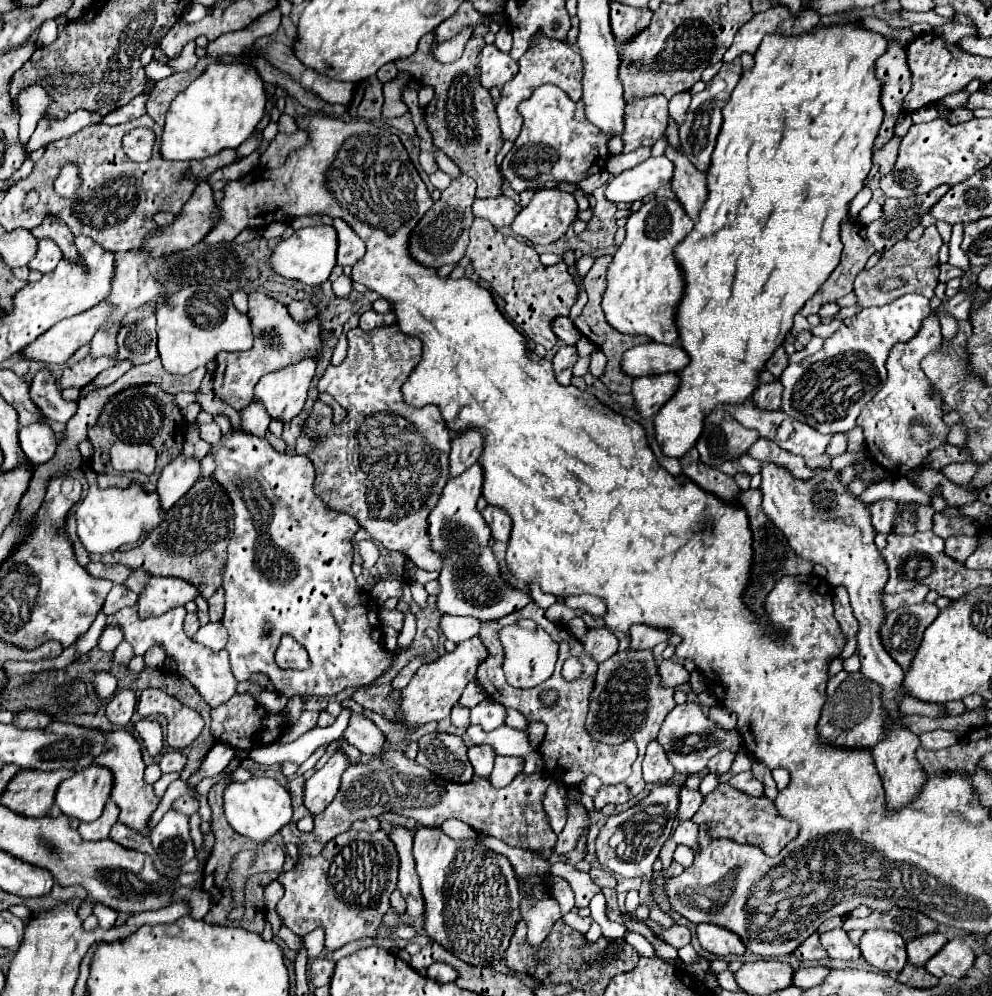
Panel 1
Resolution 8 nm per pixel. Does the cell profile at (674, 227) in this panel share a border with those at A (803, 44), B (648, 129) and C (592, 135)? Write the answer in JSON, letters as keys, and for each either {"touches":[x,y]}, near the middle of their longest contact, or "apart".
{"A":{"touches":[683,281]},"B":"apart","C":"apart"}

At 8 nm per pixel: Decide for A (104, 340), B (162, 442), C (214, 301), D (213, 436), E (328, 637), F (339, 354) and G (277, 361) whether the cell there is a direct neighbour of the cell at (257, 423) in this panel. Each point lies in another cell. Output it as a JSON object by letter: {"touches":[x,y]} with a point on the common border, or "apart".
{"A":"apart","B":"apart","C":"apart","D":"apart","E":{"touches":[253,434]},"F":"apart","G":{"touches":[247,406]}}

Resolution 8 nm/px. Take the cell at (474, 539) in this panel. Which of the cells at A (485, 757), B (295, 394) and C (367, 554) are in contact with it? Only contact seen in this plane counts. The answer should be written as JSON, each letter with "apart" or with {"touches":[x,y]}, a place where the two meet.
{"A":"apart","B":"apart","C":"apart"}

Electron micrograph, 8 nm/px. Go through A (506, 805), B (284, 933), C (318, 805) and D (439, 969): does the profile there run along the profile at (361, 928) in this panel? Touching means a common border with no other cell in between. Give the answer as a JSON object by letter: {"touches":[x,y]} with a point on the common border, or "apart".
{"A":{"touches":[324,845]},"B":{"touches":[292,931]},"C":"apart","D":"apart"}

